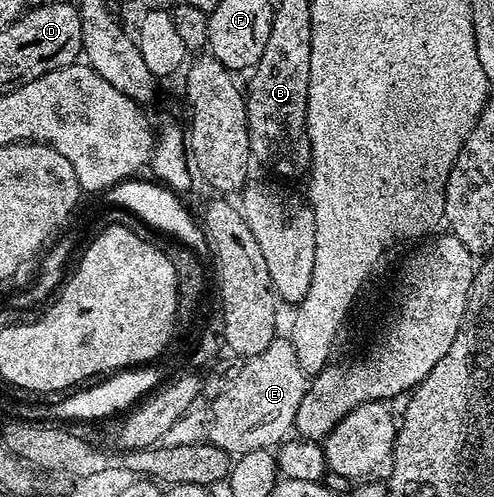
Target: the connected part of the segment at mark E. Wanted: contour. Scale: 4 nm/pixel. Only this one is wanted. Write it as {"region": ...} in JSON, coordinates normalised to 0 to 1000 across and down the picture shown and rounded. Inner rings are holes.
{"region":[[[559,676],[536,708],[498,722],[476,763],[445,789],[427,817],[427,843],[417,843],[417,887],[468,918],[514,905],[563,899],[591,871],[601,821],[626,775],[623,755],[601,732],[593,692]]]}

